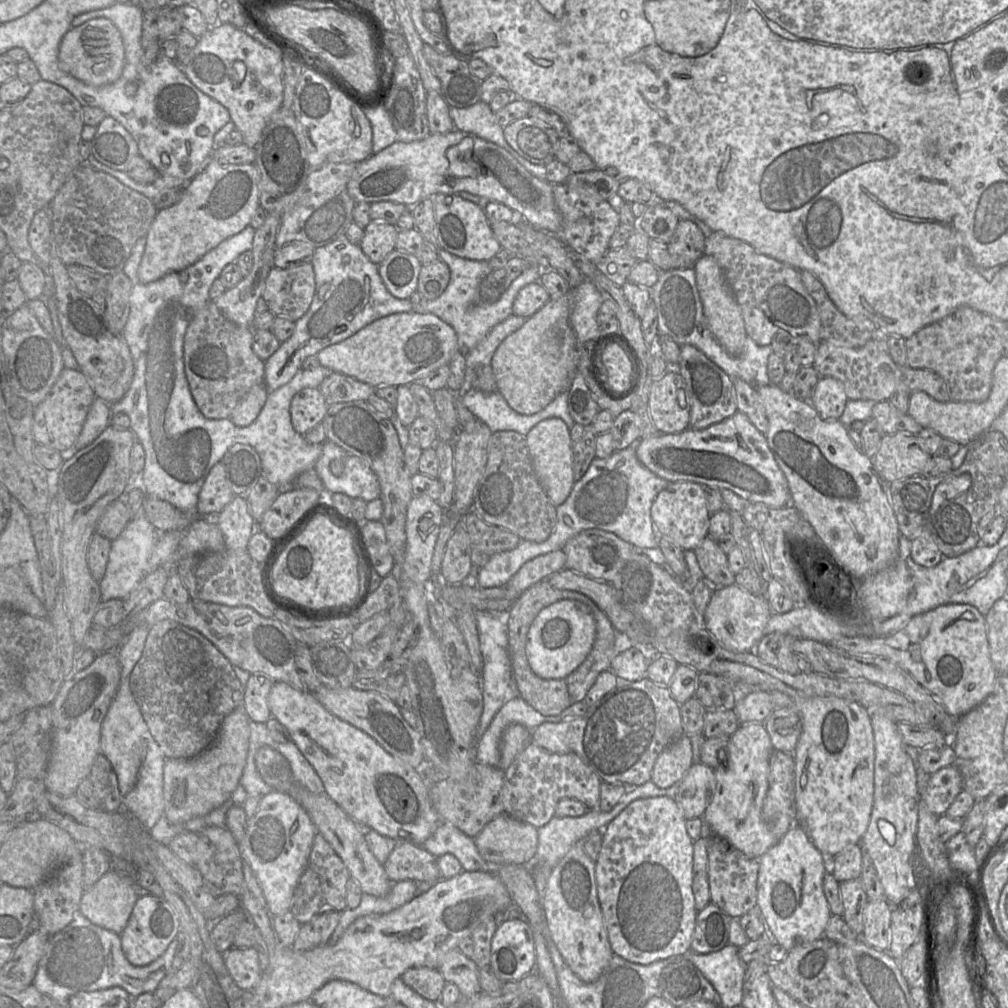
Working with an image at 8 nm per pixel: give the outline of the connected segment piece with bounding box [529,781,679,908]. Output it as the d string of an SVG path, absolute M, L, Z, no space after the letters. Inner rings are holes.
M652 781L643 785L630 787L622 796L620 801L611 811L604 812L601 810L589 810L585 815L579 817L556 817L554 816L546 825L538 829L538 847L535 857L529 864L534 883L538 892L539 900L543 908L545 888L548 878L554 866L565 856L569 849L577 842L582 842L591 832L603 830L607 824L613 821L630 803L641 798L653 798L668 796L675 798L678 793L679 785L670 788L659 788Z

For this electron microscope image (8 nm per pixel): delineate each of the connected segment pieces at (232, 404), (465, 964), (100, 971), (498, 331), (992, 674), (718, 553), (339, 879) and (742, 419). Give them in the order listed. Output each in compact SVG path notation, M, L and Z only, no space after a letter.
M208 301L189 323L184 336L184 372L193 401L207 419L227 419L240 400L256 385L264 383L264 361L252 349L254 331L229 321Z
M458 949L449 951L441 958L438 970L447 983L458 987L462 997L471 997L481 991L477 965Z
M76 912L68 925L49 936L32 984L61 1006L67 1006L69 998L75 993L114 986L123 988L132 998L136 998L142 993L153 993L165 975L174 972L171 967L177 945L175 937L156 960L145 966L134 966L122 950L120 935L93 924Z
M511 314L507 319L493 327L488 334L464 357L466 372L463 384L458 391L452 391L463 397L470 389L475 378L477 366L490 365L492 357L505 338L520 329L528 318Z
M944 604L914 616L899 631L887 636L839 637L830 643L850 655L885 657L909 672L953 717L962 717L977 707L993 691L997 670L991 659L985 616L970 604Z
M707 536L694 551L705 578L715 588L735 583L735 575L729 568L728 556L720 549L716 540Z
M316 833L307 868L300 877L291 904L291 912L296 920L305 924L323 911L344 911L347 908L346 885L350 877L333 847L320 833Z
M737 411L703 430L688 428L681 433L658 433L640 439L634 446L639 461L670 483L688 481L728 489L749 502L762 503L770 508L791 505L787 479L774 458L766 435L757 430L742 412Z

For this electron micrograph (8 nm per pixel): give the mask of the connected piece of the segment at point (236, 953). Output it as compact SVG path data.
M233 947L223 955L226 968L235 983L243 990L253 991L262 975L256 949Z

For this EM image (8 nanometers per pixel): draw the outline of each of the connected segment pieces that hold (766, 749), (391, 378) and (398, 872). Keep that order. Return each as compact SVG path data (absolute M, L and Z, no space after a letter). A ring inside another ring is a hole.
M763 723L741 725L729 739L725 762L714 769L715 791L703 815L710 832L753 859L759 859L776 845L794 825L791 815L780 816L772 825L767 825L762 817L769 789L770 758L774 751Z
M395 313L366 325L349 338L317 353L321 366L367 383L374 388L410 385L449 363L459 351L455 330L434 314Z
M398 842L383 867L392 882L437 882L445 879L441 877L437 859L421 846Z

